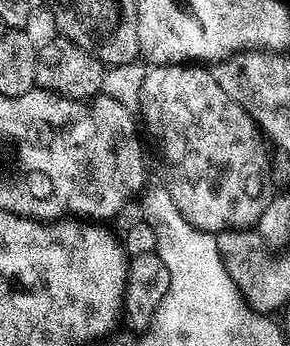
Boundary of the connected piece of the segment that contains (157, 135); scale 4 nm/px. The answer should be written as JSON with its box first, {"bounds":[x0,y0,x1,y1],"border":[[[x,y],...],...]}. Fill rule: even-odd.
{"bounds":[136,64,271,232],"border":[[[202,64],[150,66],[144,76],[136,105],[145,137],[147,134],[154,141],[154,146],[166,165],[172,204],[184,220],[197,230],[211,232],[253,227],[262,214],[264,199],[267,197],[271,159],[268,142],[252,116],[248,116],[248,112],[244,112],[244,108],[240,108],[240,104],[236,104],[236,100],[232,100],[224,88],[220,88],[220,84],[216,84],[213,73]]]}

